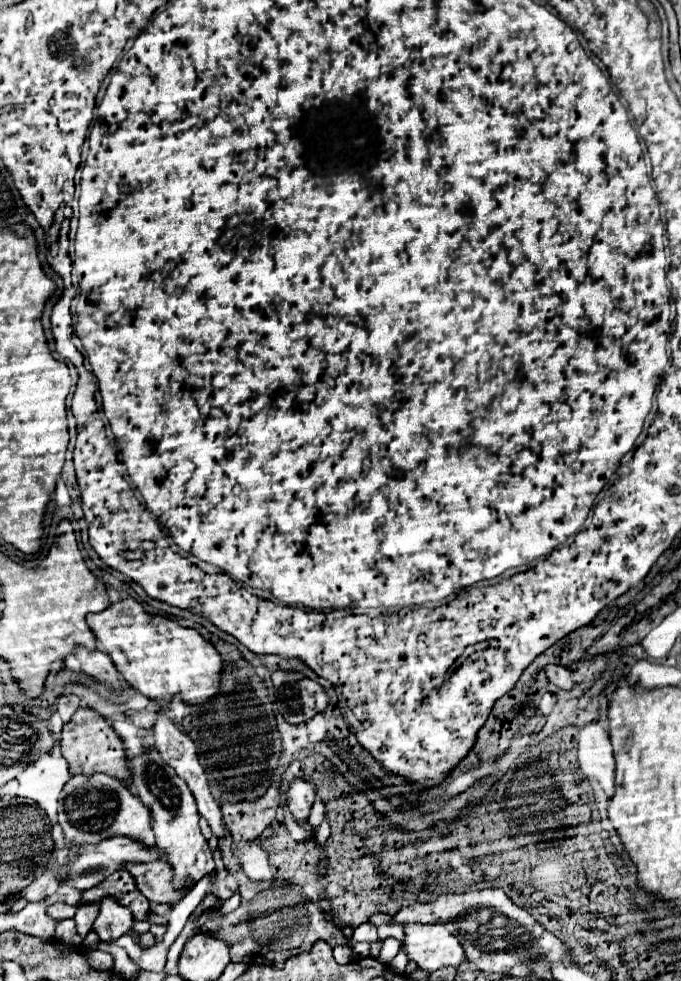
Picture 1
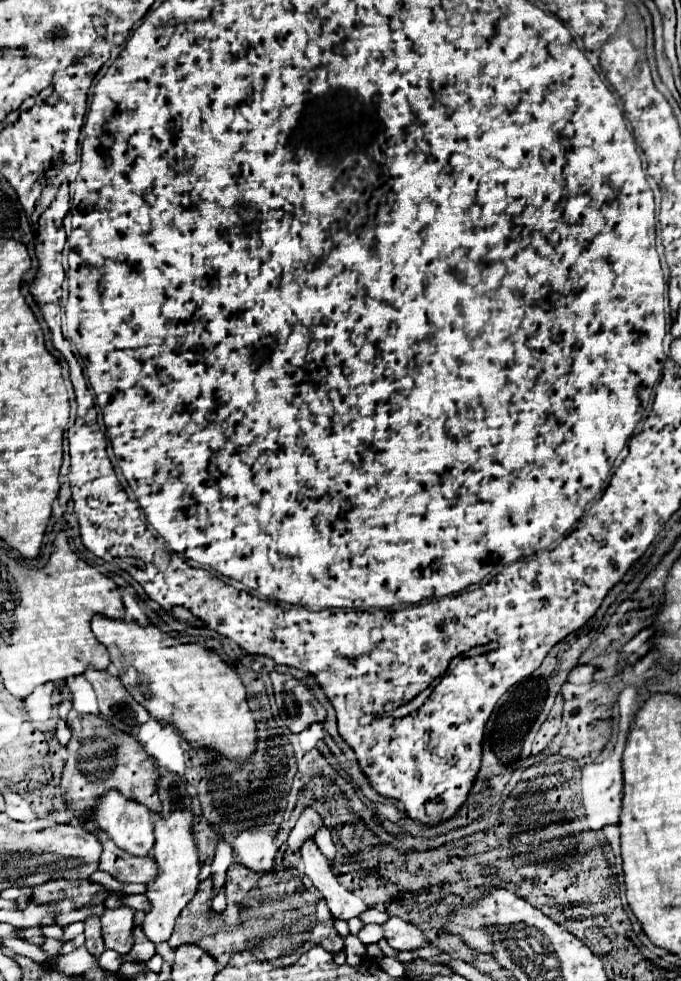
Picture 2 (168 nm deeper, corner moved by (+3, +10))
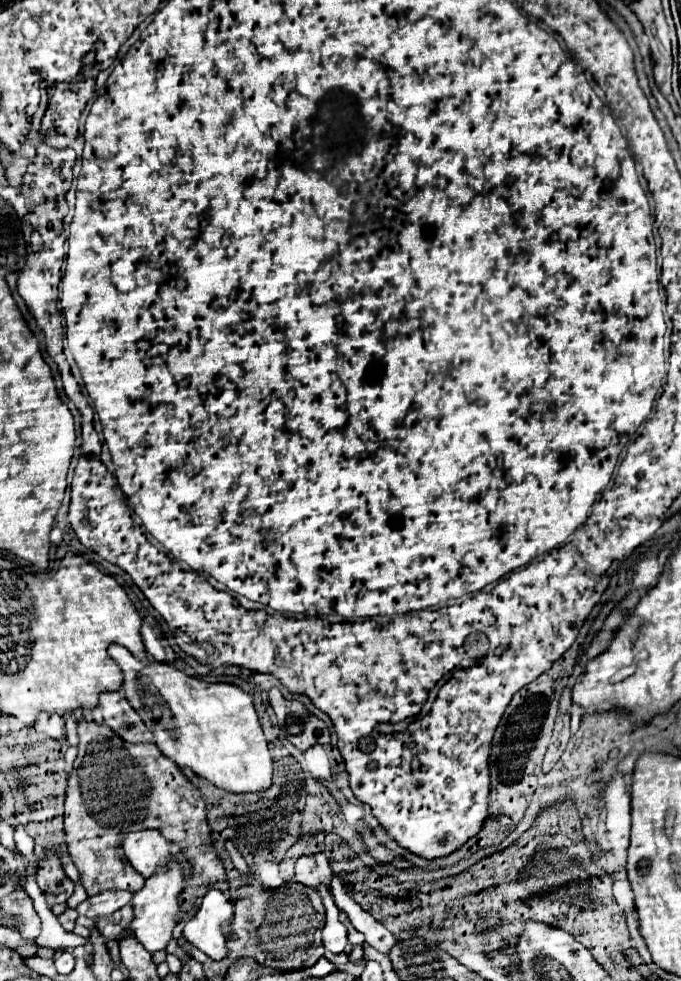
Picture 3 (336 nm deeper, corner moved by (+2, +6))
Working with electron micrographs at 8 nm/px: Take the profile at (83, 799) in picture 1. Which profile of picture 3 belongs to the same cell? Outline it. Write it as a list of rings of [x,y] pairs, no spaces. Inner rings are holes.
[[[137,830],[127,832],[123,850],[131,866],[143,874],[143,878],[153,876],[153,870],[165,866],[169,862],[171,846],[157,830]]]

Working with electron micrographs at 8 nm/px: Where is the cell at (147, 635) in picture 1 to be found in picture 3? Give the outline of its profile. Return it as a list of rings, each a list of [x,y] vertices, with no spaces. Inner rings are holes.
[[[117,644],[109,646],[109,656],[123,670],[127,700],[151,728],[157,748],[169,760],[233,794],[265,792],[271,788],[273,760],[247,692],[233,684],[209,684],[191,678],[171,664],[143,664]]]

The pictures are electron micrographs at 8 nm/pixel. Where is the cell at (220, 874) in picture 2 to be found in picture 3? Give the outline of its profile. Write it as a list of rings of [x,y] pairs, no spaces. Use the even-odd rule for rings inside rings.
[[[211,888],[203,896],[199,912],[185,924],[183,936],[189,944],[205,952],[211,960],[223,960],[229,954],[221,926],[233,918],[233,904],[223,892]]]

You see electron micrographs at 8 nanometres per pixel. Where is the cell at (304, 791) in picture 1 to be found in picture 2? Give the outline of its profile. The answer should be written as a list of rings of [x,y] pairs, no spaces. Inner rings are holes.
[[[306,806],[302,808],[290,836],[288,836],[288,846],[292,852],[298,852],[304,838],[312,838],[314,836],[314,830],[318,830],[318,824],[320,824],[320,814],[312,808],[312,806]]]

